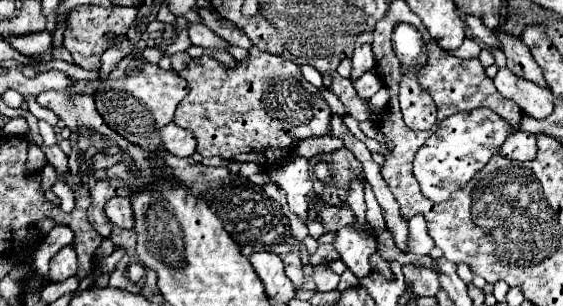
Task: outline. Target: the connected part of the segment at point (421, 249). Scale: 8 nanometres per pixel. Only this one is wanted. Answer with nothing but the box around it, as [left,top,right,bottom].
[405,215,435,255]

